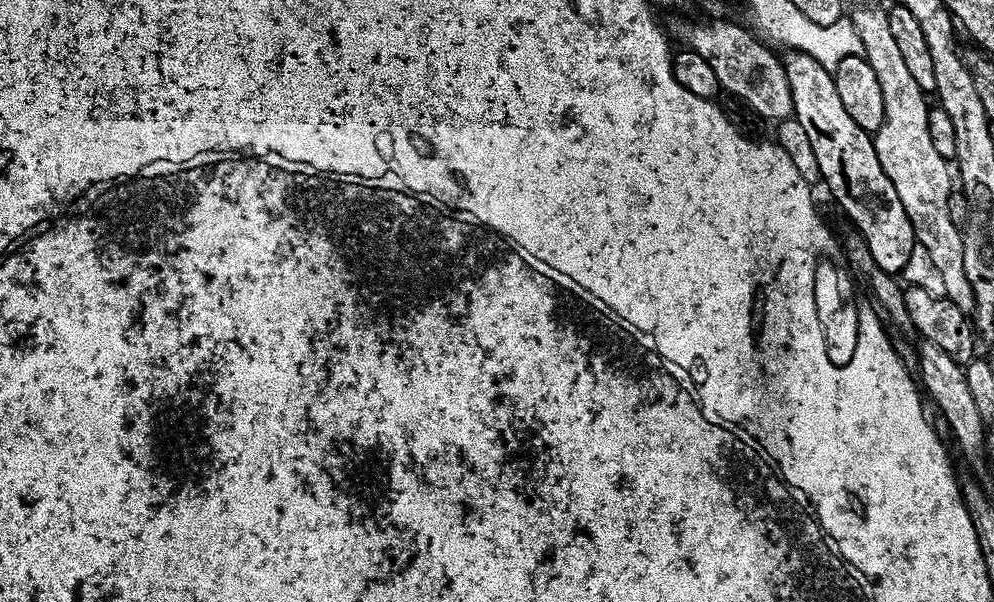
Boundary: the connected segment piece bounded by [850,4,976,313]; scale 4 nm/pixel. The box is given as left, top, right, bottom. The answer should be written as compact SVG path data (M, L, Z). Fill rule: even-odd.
M864 4L850 13L852 25L860 36L864 47L863 56L874 66L874 74L878 74L878 82L882 86L882 98L886 106L884 125L875 133L874 143L878 162L882 162L882 170L886 170L886 178L894 182L894 190L898 190L898 198L902 198L902 206L906 206L906 214L914 226L916 243L926 246L934 267L942 274L946 282L946 296L954 306L963 312L971 313L976 306L974 290L966 278L966 262L963 261L964 238L961 229L950 222L947 210L947 196L954 189L954 176L948 173L949 161L934 150L934 142L930 142L928 129L929 101L926 94L914 82L914 74L910 74L910 66L906 66L902 54L898 50L898 42L894 42L894 34L890 30L889 13L875 8L872 4Z

